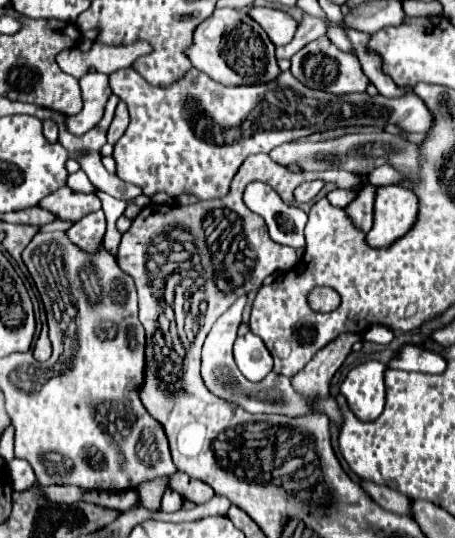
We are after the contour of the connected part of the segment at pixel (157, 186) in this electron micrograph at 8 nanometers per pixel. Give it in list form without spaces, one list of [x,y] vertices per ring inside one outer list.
[[[120,69],[110,75],[110,87],[130,109],[130,125],[118,139],[112,153],[116,159],[116,173],[122,181],[138,185],[148,197],[166,193],[176,199],[184,193],[190,193],[198,199],[220,199],[228,195],[232,177],[236,175],[240,163],[252,153],[268,153],[282,143],[334,127],[372,125],[384,129],[388,123],[394,123],[408,133],[428,133],[434,121],[432,113],[428,113],[428,107],[424,107],[424,101],[416,93],[408,93],[400,99],[386,99],[382,95],[370,97],[368,93],[332,95],[304,87],[290,71],[284,71],[278,79],[262,85],[224,87],[198,69],[192,69],[176,85],[154,87],[146,83],[144,77],[140,77],[134,69]]]

